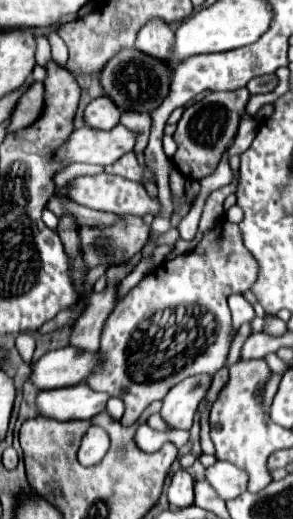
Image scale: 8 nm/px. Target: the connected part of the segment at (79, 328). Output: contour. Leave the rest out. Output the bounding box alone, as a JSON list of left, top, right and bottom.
[72,284,118,352]

